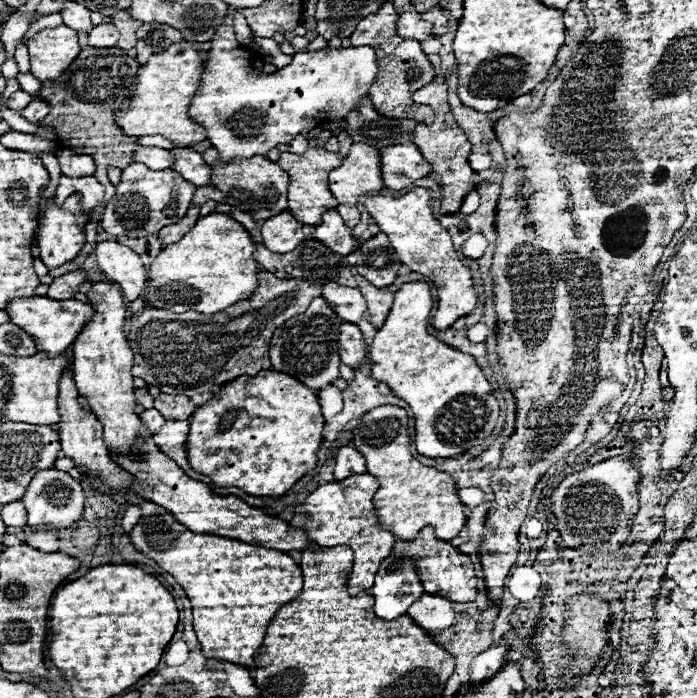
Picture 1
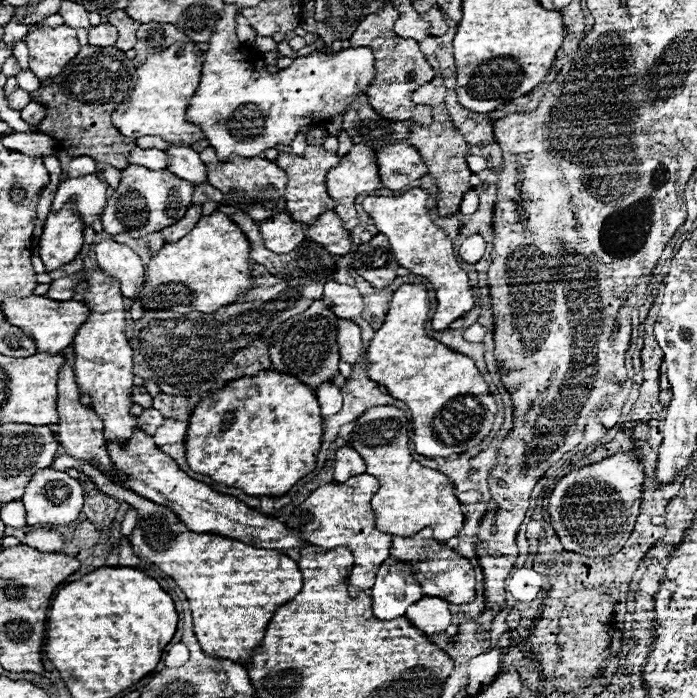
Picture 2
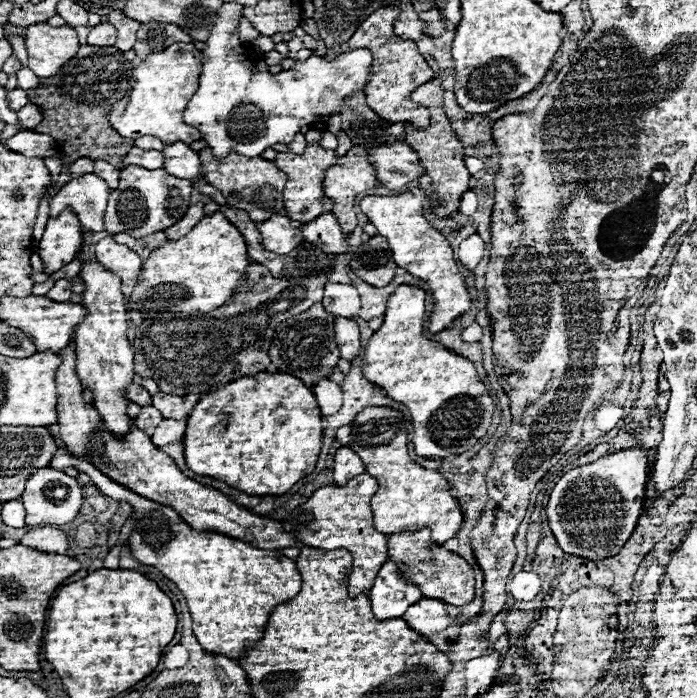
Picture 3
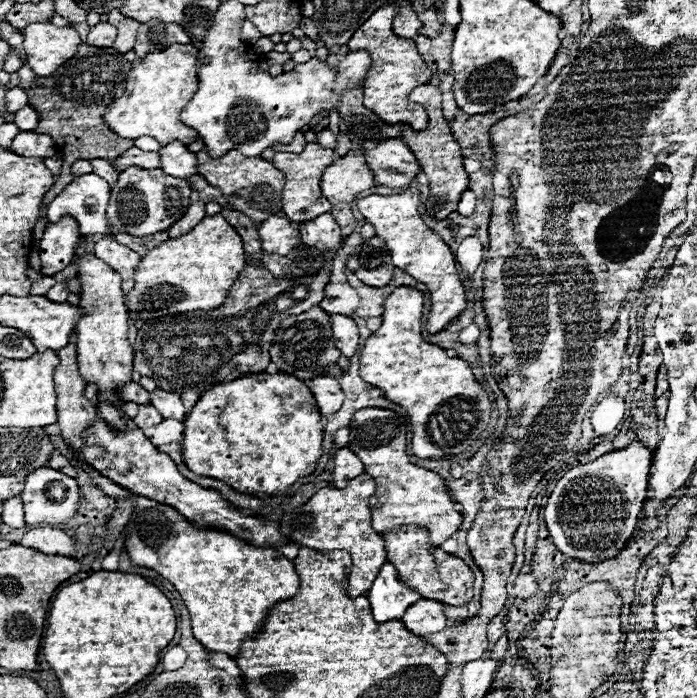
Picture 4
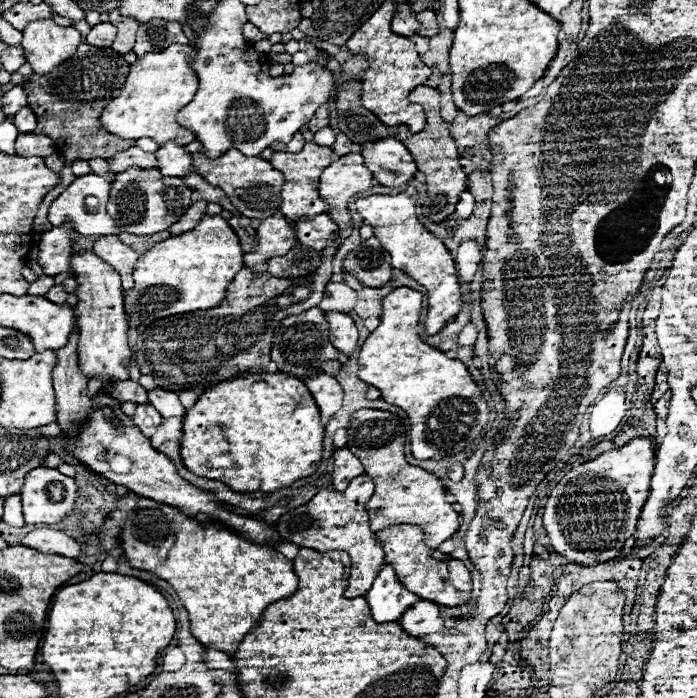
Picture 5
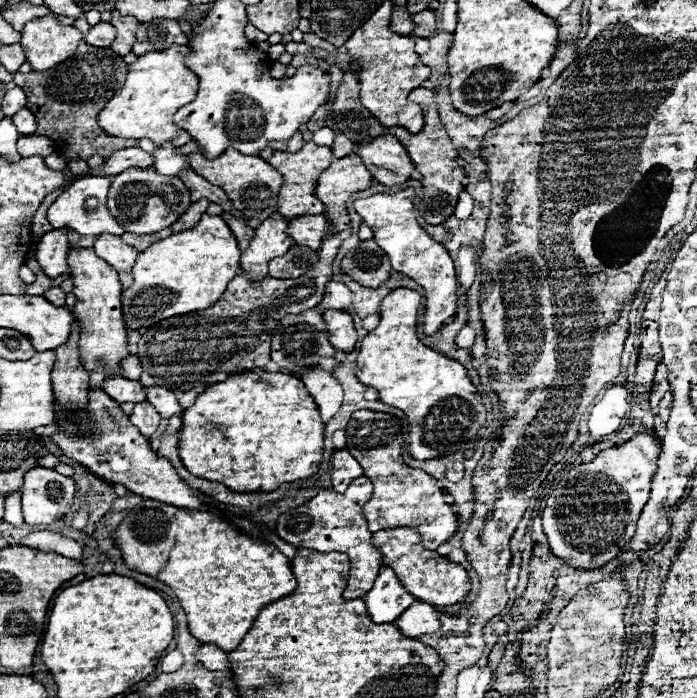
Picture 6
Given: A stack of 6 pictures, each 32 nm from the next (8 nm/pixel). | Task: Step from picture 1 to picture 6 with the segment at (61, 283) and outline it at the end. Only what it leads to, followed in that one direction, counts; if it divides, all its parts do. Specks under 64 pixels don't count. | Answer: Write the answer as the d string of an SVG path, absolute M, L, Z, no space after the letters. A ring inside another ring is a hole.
M58 286L58 288L50 288L48 292L42 294L48 302L52 302L54 306L64 306L64 300L66 300L66 292Z

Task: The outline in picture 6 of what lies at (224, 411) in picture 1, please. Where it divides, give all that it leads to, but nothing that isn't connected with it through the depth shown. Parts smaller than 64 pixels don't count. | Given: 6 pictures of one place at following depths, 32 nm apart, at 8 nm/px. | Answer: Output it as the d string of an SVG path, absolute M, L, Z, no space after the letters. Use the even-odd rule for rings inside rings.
M244 372L210 386L182 414L178 452L182 464L198 478L222 482L234 492L272 492L282 484L316 474L324 450L324 424L302 380L282 372Z

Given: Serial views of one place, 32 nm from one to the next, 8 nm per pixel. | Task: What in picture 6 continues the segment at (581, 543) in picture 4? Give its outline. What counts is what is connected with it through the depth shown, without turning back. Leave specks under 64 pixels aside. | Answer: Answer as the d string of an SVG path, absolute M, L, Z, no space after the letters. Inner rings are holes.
M638 434L622 446L602 450L592 462L578 464L566 472L548 496L548 504L542 512L542 528L552 552L574 568L598 568L614 560L622 552L624 544L634 536L636 522L650 496L660 450L662 444L656 436Z

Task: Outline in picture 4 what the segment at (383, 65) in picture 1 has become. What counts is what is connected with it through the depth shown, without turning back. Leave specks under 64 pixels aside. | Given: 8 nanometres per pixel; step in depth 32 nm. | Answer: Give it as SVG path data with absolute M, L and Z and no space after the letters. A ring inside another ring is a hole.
M387 3L376 10L348 40L348 48L368 50L372 56L372 68L364 82L364 106L388 124L412 124L414 130L424 130L428 126L428 114L420 104L412 104L408 96L416 86L426 84L432 78L432 70L418 54L414 40L400 38L392 32L392 20L398 14L398 6L396 3Z

